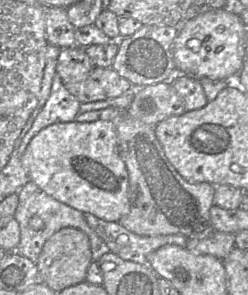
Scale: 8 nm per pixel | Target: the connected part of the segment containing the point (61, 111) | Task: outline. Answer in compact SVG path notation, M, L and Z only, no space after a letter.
M56 74L48 100L18 147L19 156L22 157L30 141L42 129L55 123L75 121L80 105L81 103L65 88L60 76Z

